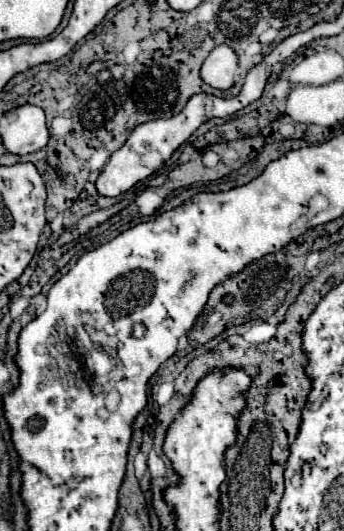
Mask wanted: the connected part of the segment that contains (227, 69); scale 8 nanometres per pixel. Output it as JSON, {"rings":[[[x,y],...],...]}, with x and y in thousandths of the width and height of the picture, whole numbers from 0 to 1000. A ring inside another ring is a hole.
{"rings":[[[663,83],[628,87],[581,128],[581,147],[628,166],[628,169],[669,169],[692,147],[692,105]]]}

